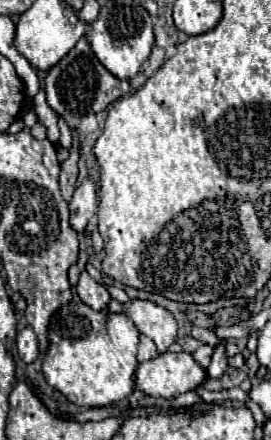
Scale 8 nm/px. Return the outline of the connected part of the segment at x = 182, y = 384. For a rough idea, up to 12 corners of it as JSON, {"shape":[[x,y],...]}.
{"shape":[[163,353],[135,371],[153,397],[197,389],[207,371],[189,353]]}

